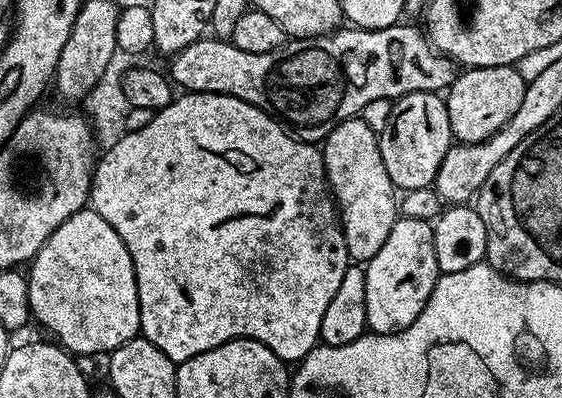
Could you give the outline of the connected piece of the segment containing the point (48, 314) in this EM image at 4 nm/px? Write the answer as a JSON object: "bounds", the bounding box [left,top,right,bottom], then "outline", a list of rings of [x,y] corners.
{"bounds":[26,208,140,355],"outline":[[[92,208],[79,209],[52,232],[27,266],[26,276],[34,321],[49,329],[69,354],[110,355],[140,333],[138,287],[130,251],[118,231]]]}

